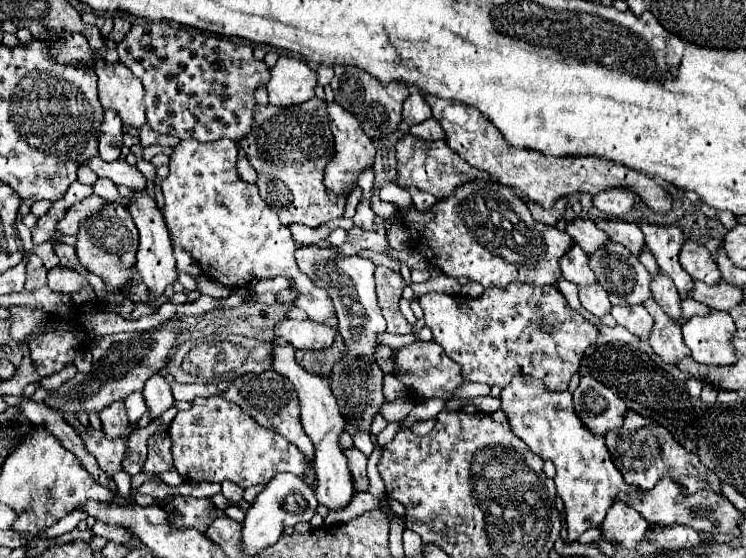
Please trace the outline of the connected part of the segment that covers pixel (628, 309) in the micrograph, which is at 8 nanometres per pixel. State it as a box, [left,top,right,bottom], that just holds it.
[609,306,653,340]

